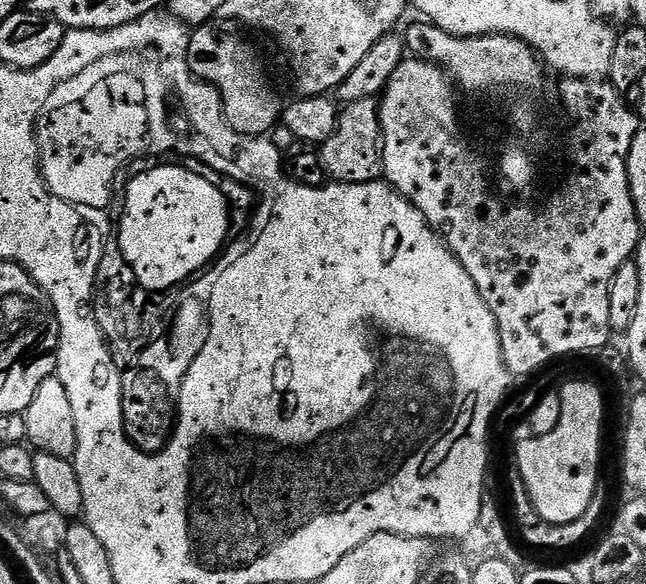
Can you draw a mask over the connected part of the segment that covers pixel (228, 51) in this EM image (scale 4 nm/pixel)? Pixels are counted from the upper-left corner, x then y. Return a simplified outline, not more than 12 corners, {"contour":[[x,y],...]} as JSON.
{"contour":[[216,22],[190,36],[188,65],[218,89],[226,122],[264,138],[281,123],[251,42]]}

